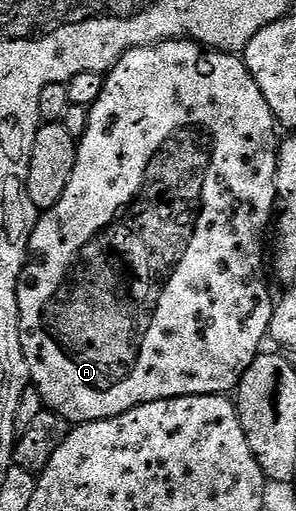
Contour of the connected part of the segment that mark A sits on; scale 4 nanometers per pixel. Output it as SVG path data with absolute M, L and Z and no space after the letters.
M178 39L175 41L161 41L158 45L144 45L127 51L115 63L115 67L104 74L102 94L95 99L93 105L88 106L89 118L85 124L85 134L77 143L77 158L75 171L71 171L71 179L67 183L67 191L55 203L55 207L44 210L38 216L37 225L29 237L29 256L25 262L25 270L17 281L17 330L21 333L21 350L25 356L25 365L29 369L29 381L37 388L41 401L50 413L57 413L64 421L80 423L82 421L98 421L111 419L115 415L123 415L123 411L131 411L143 403L155 403L172 397L194 397L195 395L229 395L236 390L242 375L251 367L251 363L262 352L264 341L269 337L269 324L273 318L275 297L269 294L269 285L265 282L267 273L267 253L265 257L265 232L270 232L271 222L277 209L277 155L279 152L279 126L273 118L271 107L267 107L267 99L263 99L263 91L259 91L259 83L247 71L244 60L232 53L222 53L220 49L211 49L197 44L196 41Z

